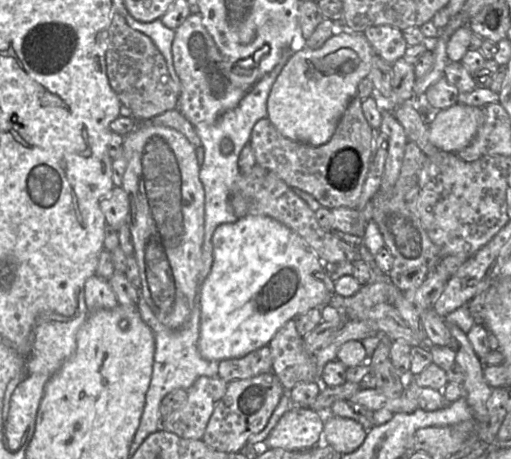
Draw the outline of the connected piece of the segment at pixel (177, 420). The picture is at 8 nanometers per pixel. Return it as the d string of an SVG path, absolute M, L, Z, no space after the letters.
M218 375L199 377L187 390L186 402L161 421L161 429L184 439L202 440L218 401L228 383Z

